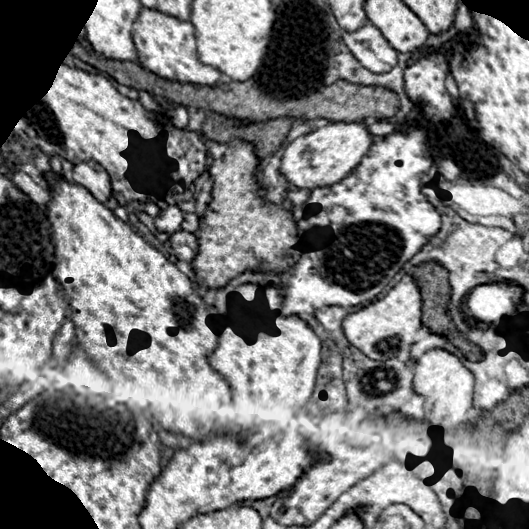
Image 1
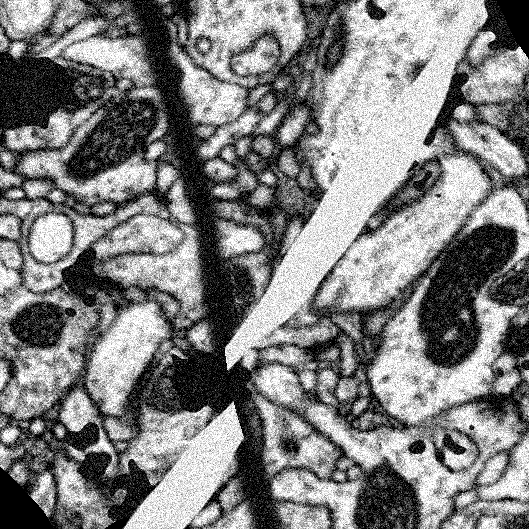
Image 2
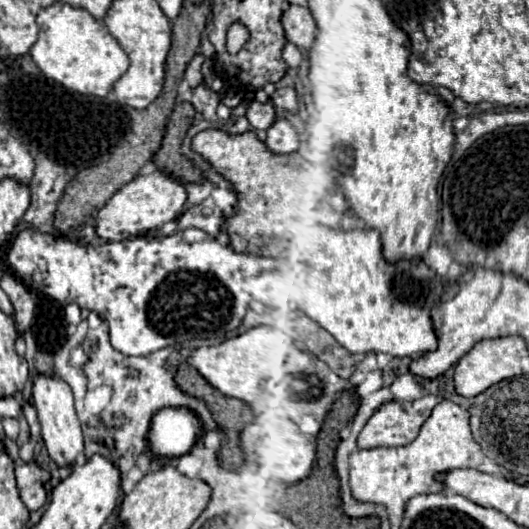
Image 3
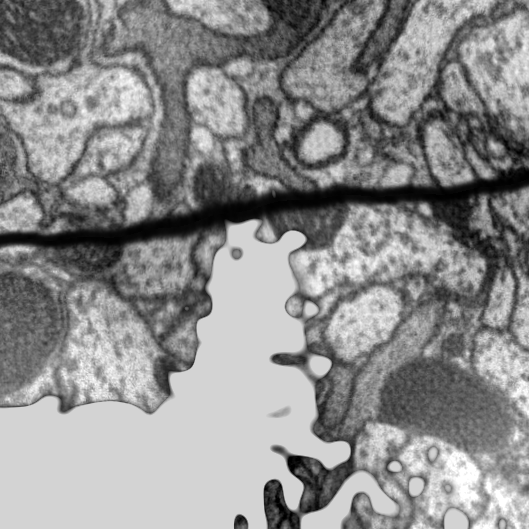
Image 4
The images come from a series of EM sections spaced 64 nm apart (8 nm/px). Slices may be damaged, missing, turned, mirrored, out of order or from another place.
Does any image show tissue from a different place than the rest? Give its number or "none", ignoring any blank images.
2

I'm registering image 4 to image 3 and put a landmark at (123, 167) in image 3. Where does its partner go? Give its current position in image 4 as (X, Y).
(389, 357)

